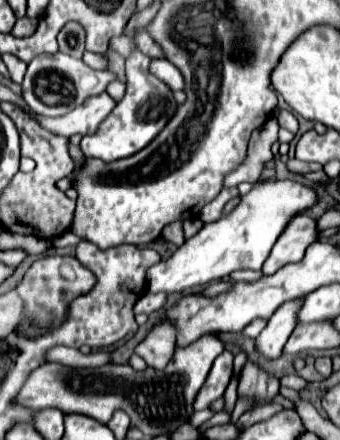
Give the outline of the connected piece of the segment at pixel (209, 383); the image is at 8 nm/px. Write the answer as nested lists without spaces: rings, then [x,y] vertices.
[[[225,350],[223,354],[217,356],[217,360],[213,362],[213,368],[201,388],[201,392],[197,392],[197,402],[195,402],[195,410],[203,410],[207,408],[213,400],[217,400],[219,396],[223,396],[229,378],[233,372],[233,354],[229,350]]]

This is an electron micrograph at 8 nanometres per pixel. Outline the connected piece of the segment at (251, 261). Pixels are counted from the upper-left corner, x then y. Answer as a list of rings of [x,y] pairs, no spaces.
[[[267,180],[255,184],[229,214],[221,216],[217,222],[205,224],[193,238],[185,240],[169,260],[161,260],[149,268],[147,292],[185,292],[191,286],[221,280],[235,270],[261,270],[289,220],[315,204],[317,192],[297,180]]]

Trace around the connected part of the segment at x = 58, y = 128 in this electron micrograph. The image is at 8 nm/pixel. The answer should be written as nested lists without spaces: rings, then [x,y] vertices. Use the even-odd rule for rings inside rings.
[[[97,94],[89,96],[81,106],[77,106],[73,112],[61,118],[41,118],[41,116],[31,116],[35,118],[45,130],[51,130],[57,136],[73,136],[73,134],[91,134],[97,130],[97,126],[109,116],[109,112],[115,108],[115,100],[109,94]]]

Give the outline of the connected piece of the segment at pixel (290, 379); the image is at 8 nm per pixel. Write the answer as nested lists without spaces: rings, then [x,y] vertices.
[[[293,374],[293,376],[285,376],[285,378],[281,378],[281,384],[283,386],[287,386],[287,388],[293,388],[293,390],[305,390],[307,386],[309,386],[309,382],[307,380],[303,380],[301,376],[297,376],[297,374]]]

